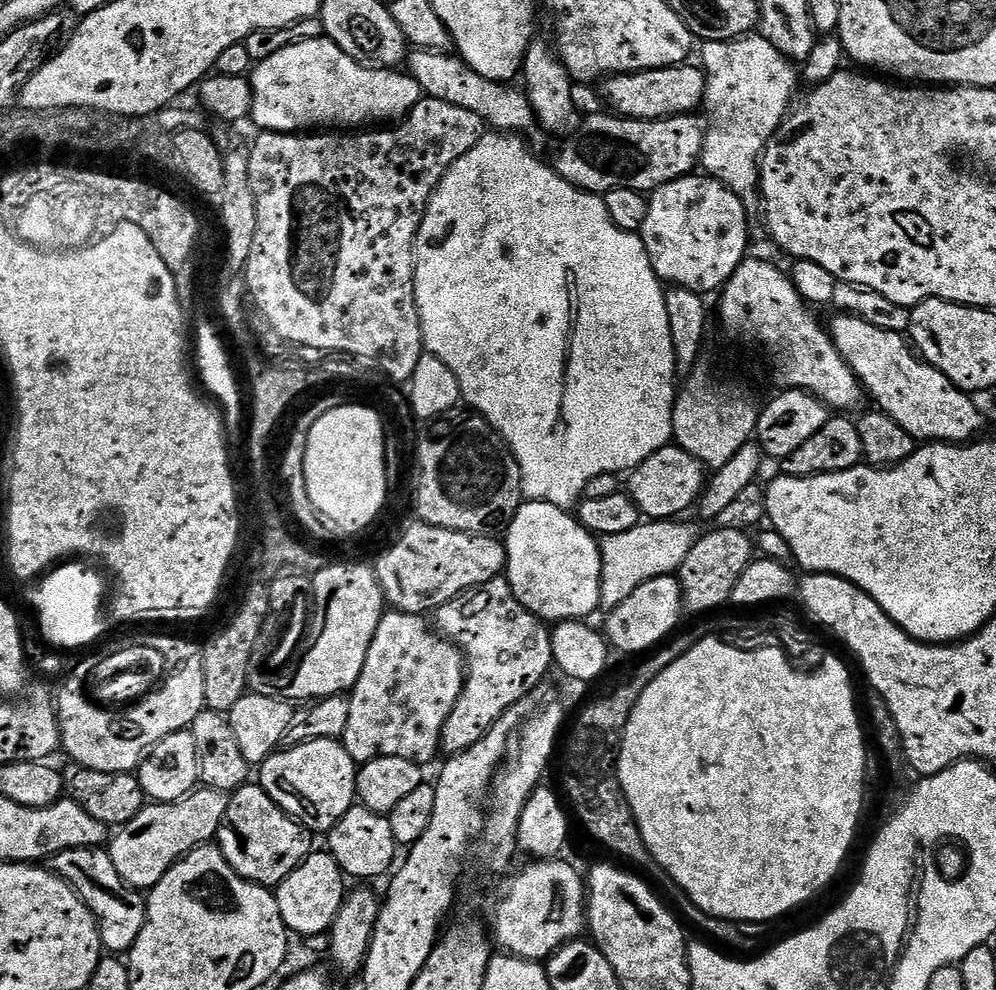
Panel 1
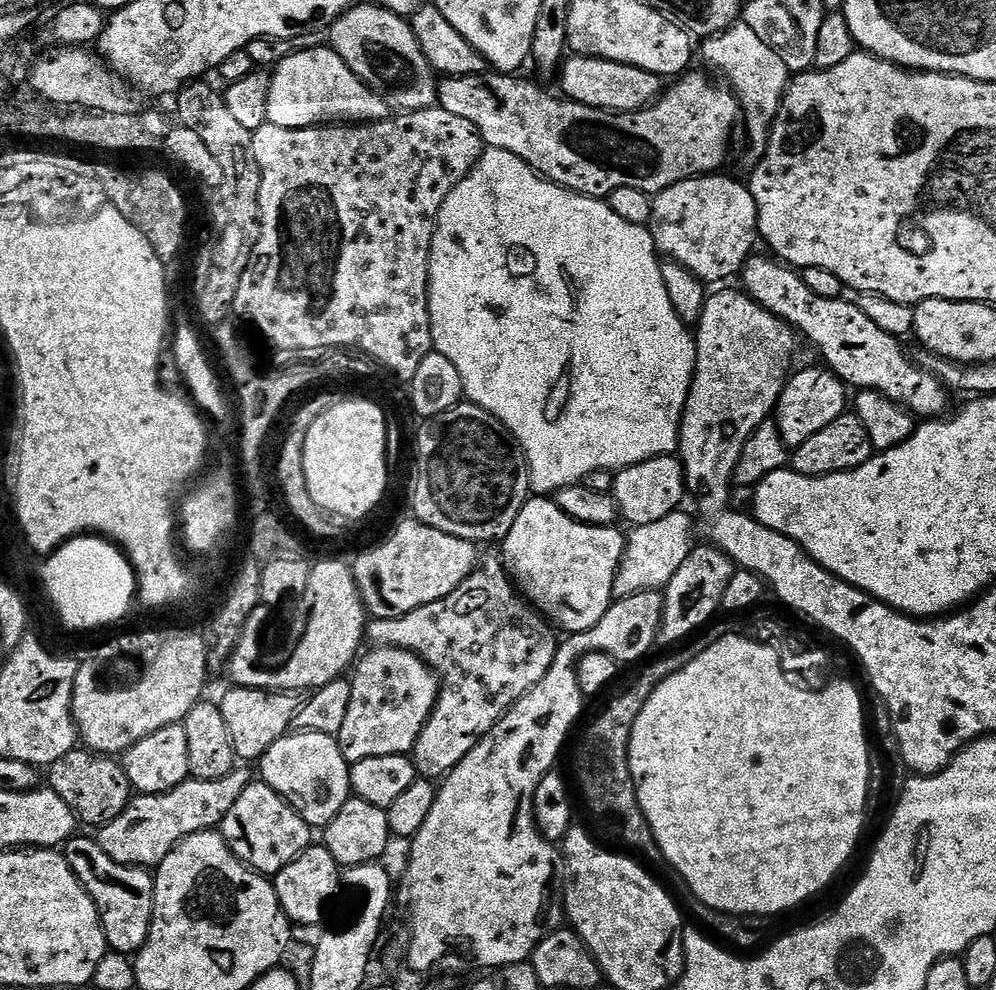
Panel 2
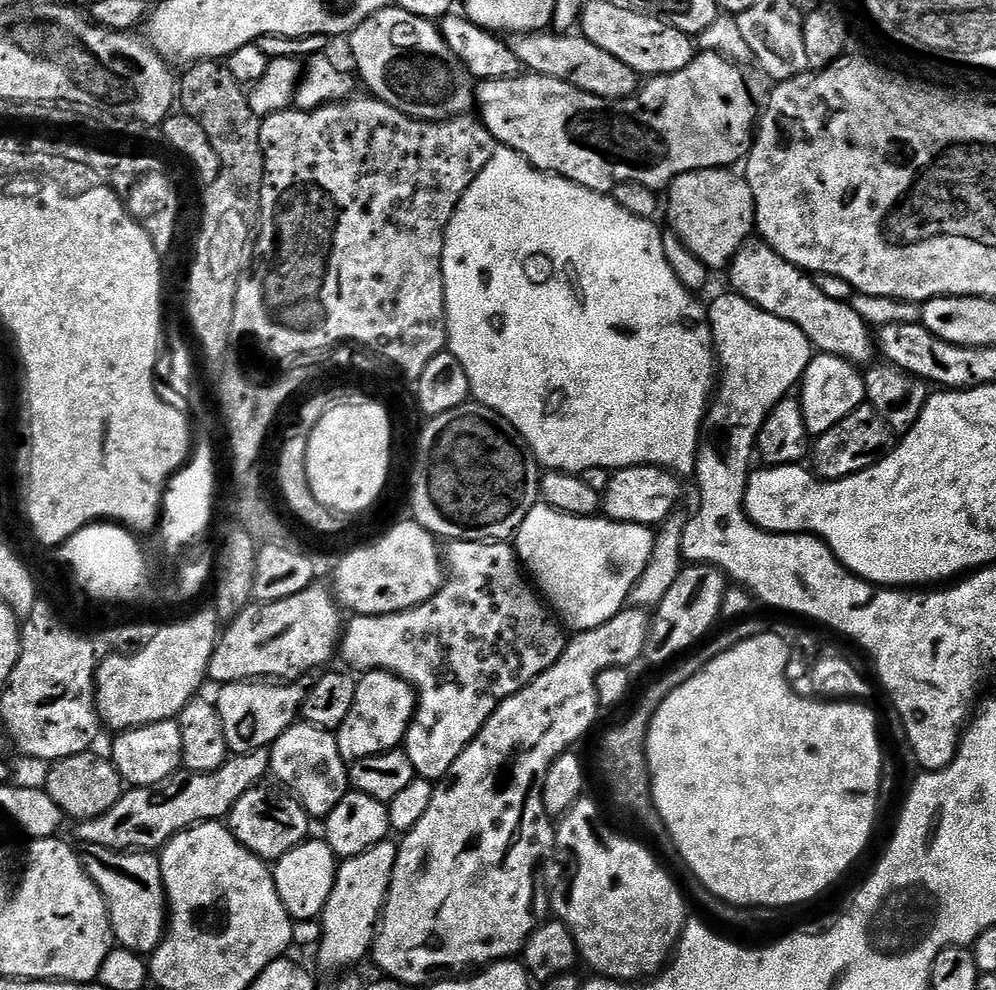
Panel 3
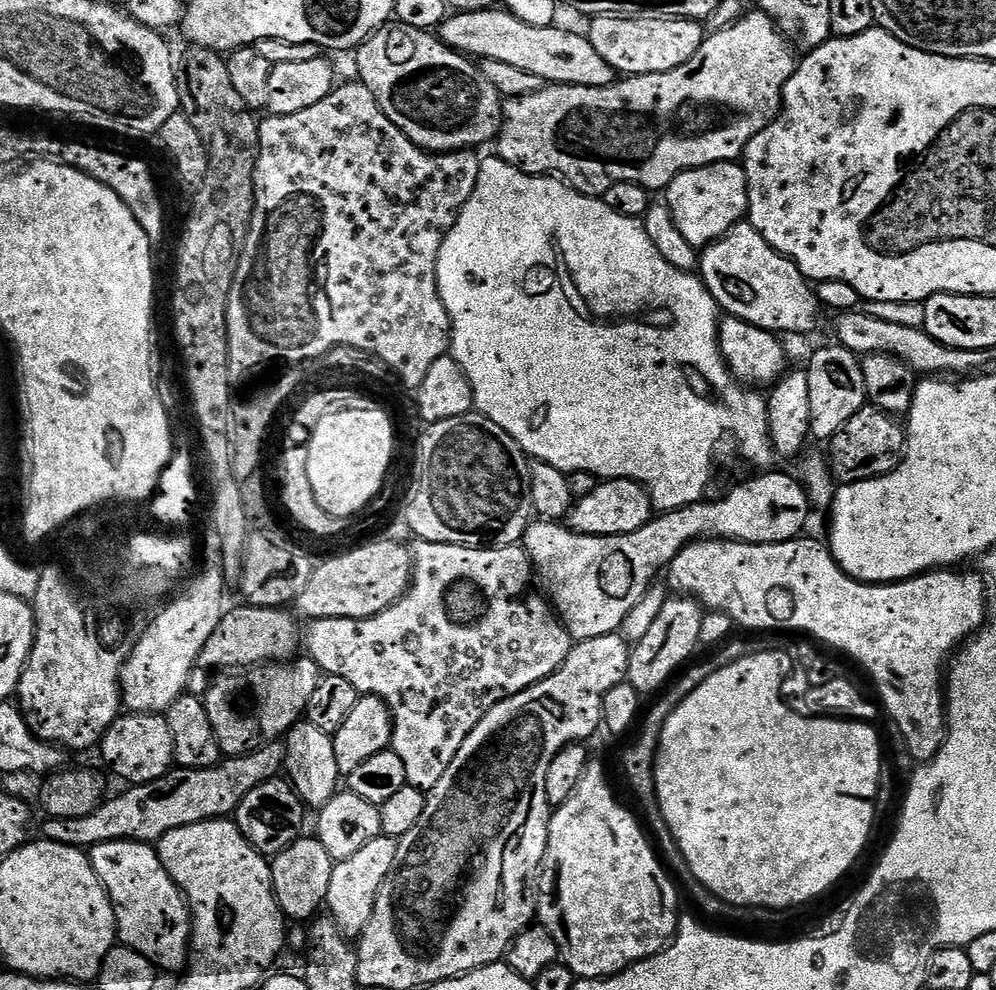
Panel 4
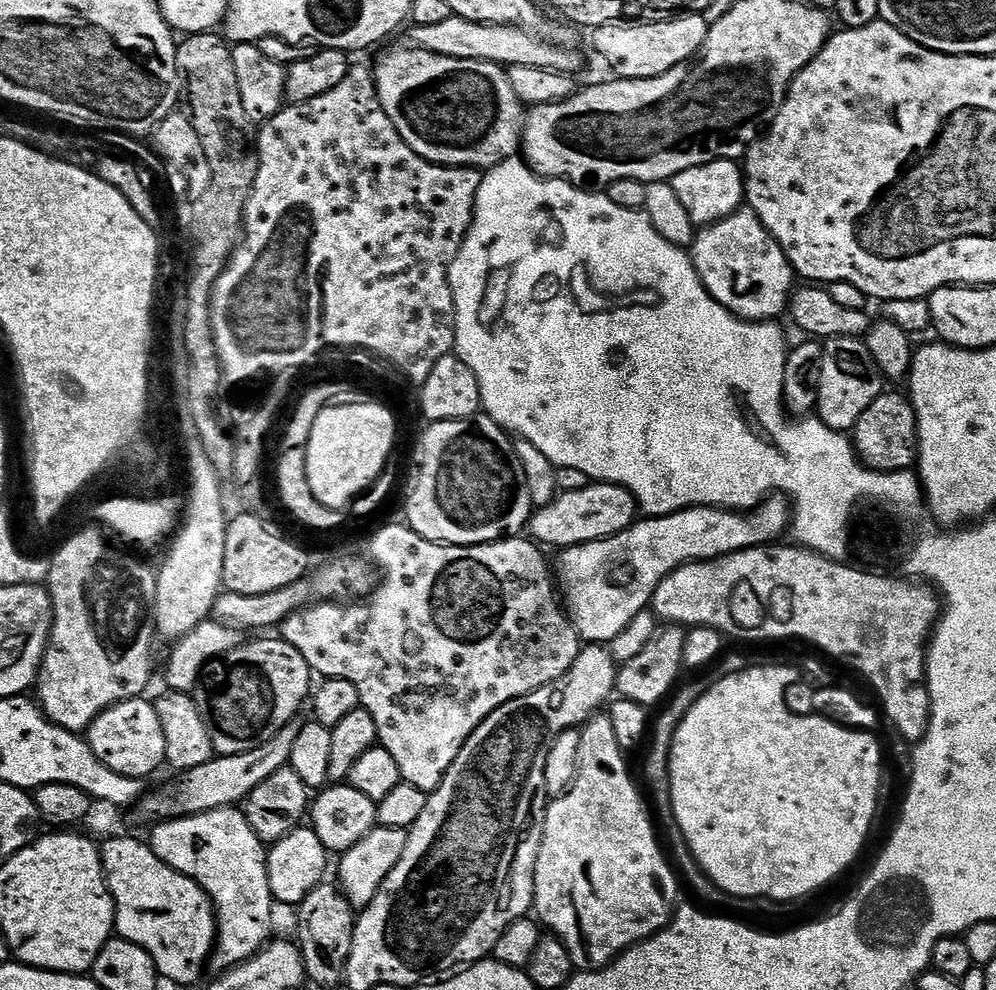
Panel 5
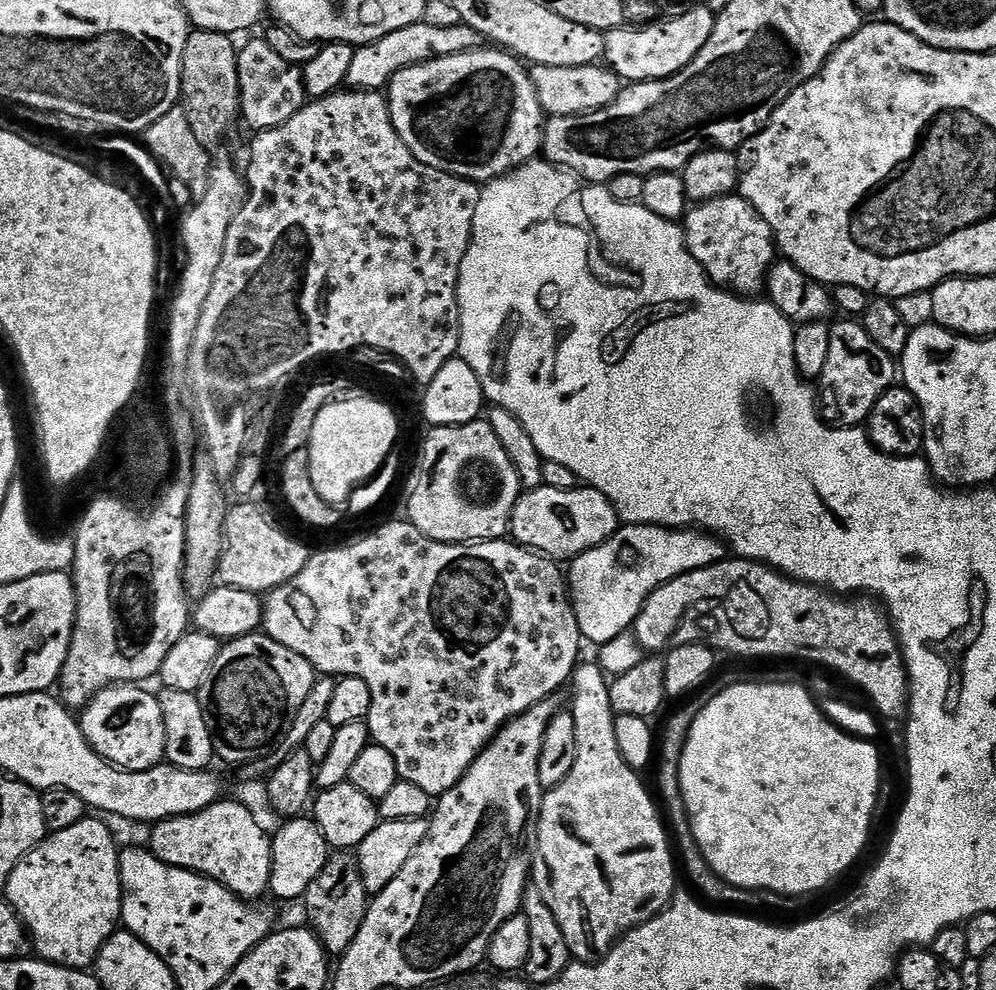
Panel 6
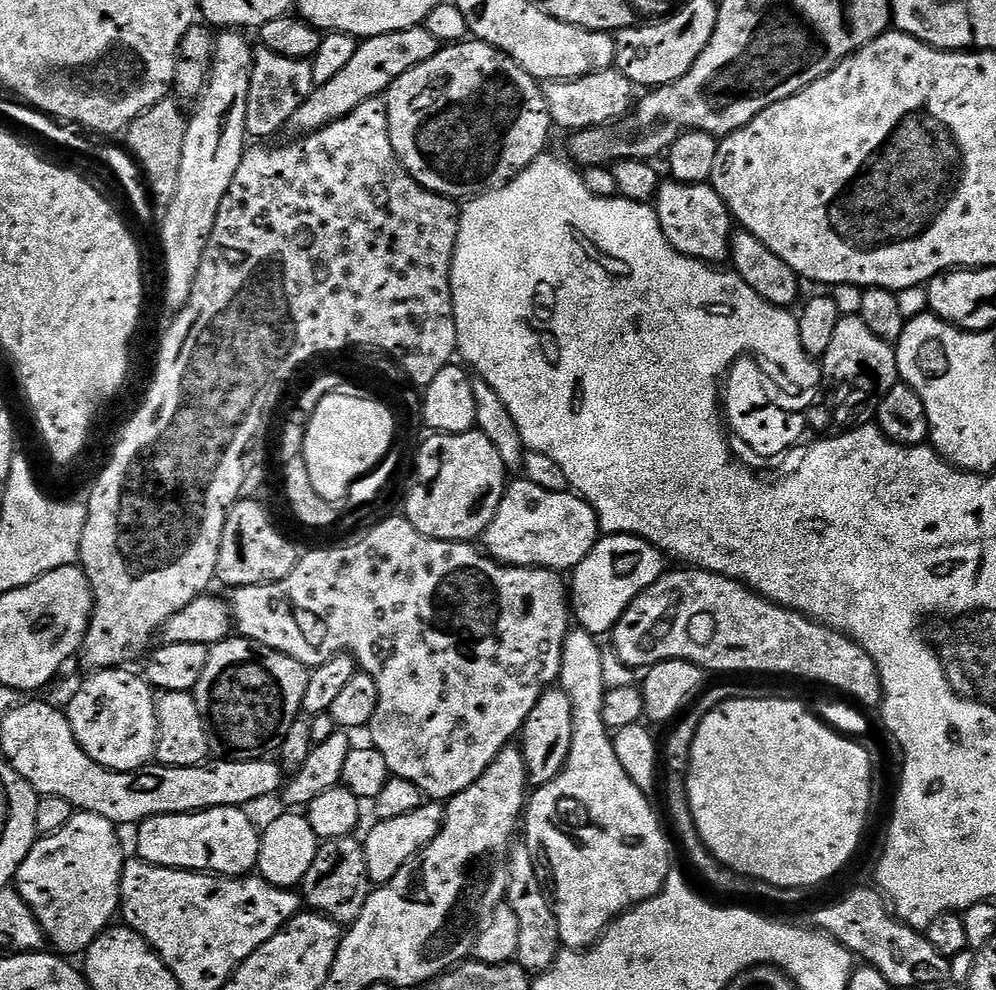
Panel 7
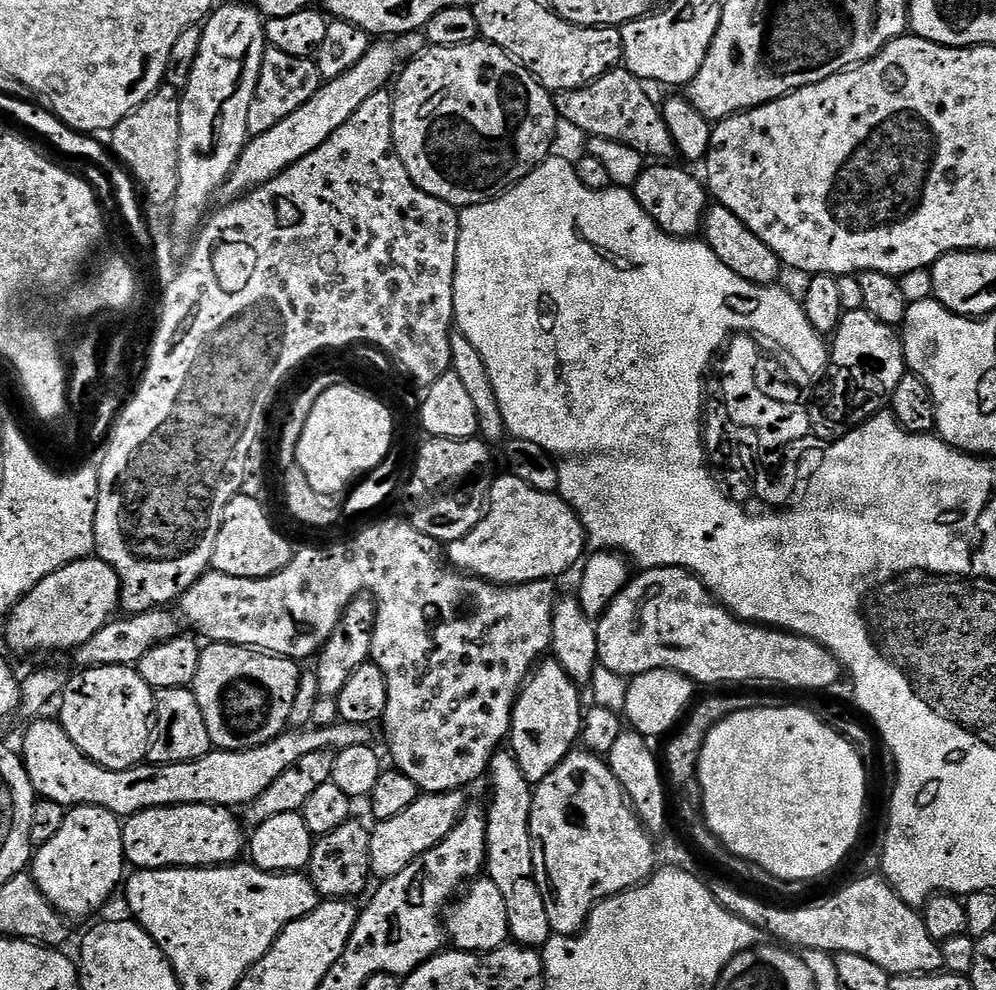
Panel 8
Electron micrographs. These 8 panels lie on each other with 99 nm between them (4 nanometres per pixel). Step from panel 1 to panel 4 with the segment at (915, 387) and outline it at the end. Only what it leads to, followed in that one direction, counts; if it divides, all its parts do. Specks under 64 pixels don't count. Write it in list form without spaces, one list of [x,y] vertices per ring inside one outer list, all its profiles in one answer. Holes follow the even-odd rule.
[[[751,222],[735,224],[722,239],[703,249],[698,256],[698,275],[708,287],[708,292],[714,297],[717,305],[727,315],[742,322],[777,334],[812,332],[820,324],[822,305],[816,298],[813,285],[801,274],[795,262],[787,260],[782,253],[770,246],[770,242],[766,242],[766,238],[762,238],[762,234],[758,234],[758,230]]]

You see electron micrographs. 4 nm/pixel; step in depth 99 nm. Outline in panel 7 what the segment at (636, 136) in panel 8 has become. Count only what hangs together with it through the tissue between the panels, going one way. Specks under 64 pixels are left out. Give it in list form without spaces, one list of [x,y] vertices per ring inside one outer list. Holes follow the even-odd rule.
[[[614,66],[573,80],[545,80],[542,87],[553,125],[557,129],[568,128],[569,133],[609,124],[628,115],[634,108],[634,85]]]

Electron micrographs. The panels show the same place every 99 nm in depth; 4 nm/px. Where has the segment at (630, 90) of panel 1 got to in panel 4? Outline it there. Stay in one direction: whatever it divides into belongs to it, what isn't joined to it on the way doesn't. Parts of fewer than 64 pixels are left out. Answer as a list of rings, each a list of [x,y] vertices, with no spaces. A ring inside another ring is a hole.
[[[500,6],[479,8],[473,12],[453,11],[440,23],[438,35],[447,48],[453,48],[477,61],[506,62],[518,66],[526,74],[536,76],[549,85],[573,84],[587,88],[605,88],[613,83],[611,66],[590,46],[587,35],[567,32],[561,26],[535,28],[522,22],[512,12]]]

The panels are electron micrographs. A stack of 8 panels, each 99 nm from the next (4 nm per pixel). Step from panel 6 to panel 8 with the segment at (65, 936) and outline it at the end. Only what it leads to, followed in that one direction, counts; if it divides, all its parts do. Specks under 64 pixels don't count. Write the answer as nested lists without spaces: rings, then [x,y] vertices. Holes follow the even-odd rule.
[[[78,804],[68,808],[62,830],[58,830],[46,846],[35,849],[30,861],[30,875],[61,916],[69,921],[84,920],[94,915],[115,894],[119,884],[121,887],[126,876],[123,829],[121,817],[114,815],[109,808]]]

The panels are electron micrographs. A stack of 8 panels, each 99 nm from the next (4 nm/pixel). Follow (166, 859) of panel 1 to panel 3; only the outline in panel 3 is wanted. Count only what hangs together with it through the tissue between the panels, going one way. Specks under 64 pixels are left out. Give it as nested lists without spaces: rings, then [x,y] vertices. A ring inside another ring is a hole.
[[[260,748],[257,752],[233,755],[217,772],[186,772],[164,780],[149,788],[132,788],[125,791],[106,814],[93,820],[81,820],[75,825],[81,845],[93,844],[109,848],[111,852],[155,853],[163,849],[179,832],[205,822],[220,822],[250,789],[270,772],[270,752]]]

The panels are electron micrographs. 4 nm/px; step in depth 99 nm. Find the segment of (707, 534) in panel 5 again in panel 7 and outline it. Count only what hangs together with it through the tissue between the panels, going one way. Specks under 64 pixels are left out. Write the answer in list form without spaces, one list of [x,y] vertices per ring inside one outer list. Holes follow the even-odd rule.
[[[601,535],[570,576],[570,612],[575,623],[597,638],[603,637],[603,632],[611,633],[630,602],[665,575],[664,560],[665,553],[640,536]]]

